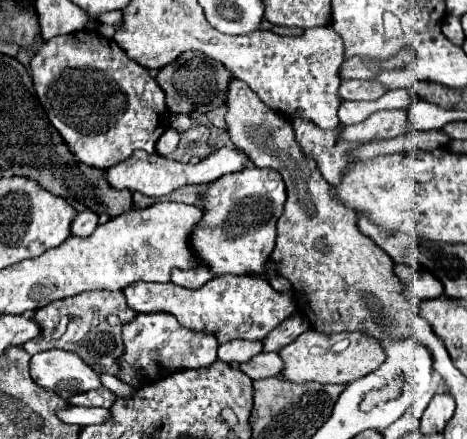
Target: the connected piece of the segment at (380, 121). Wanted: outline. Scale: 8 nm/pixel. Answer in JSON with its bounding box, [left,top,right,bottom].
[342,110,410,142]

